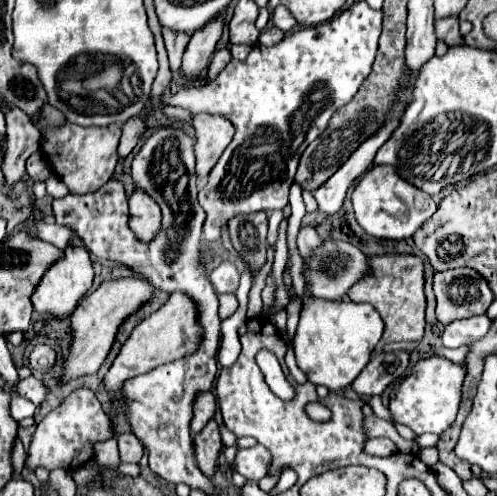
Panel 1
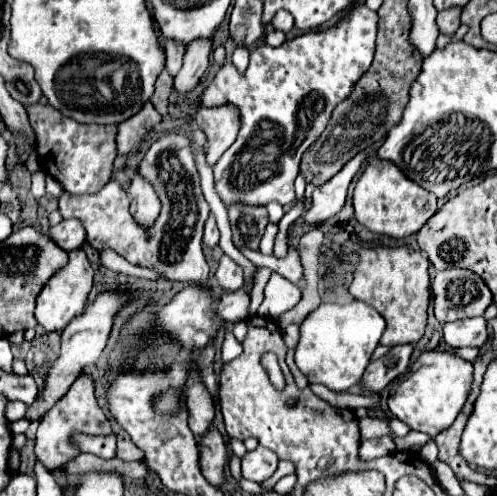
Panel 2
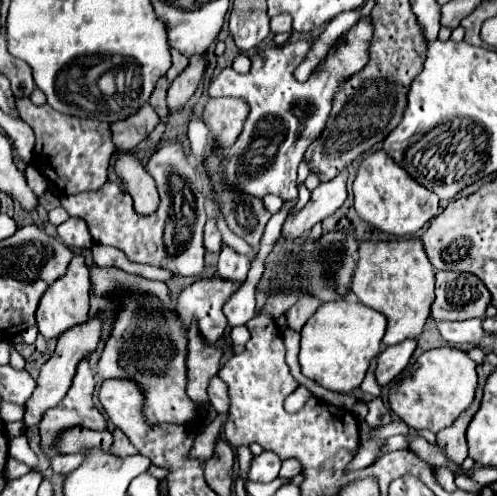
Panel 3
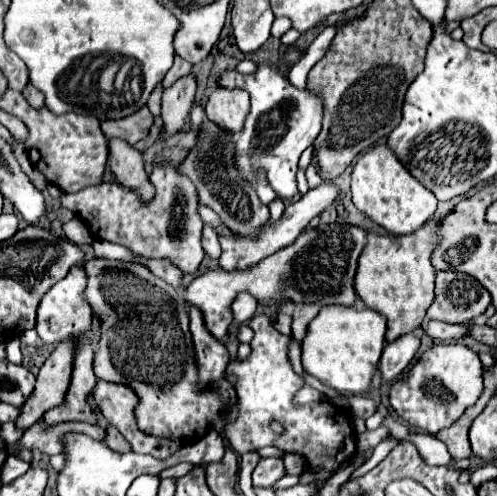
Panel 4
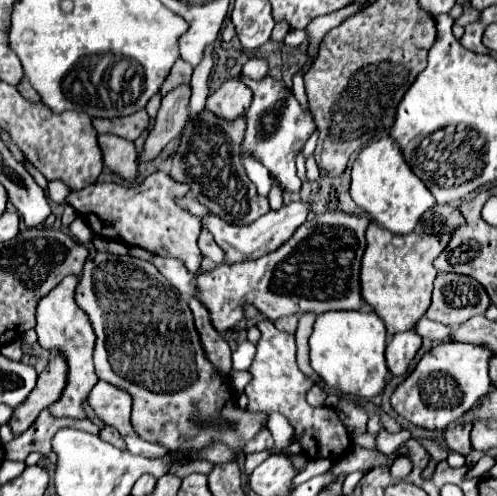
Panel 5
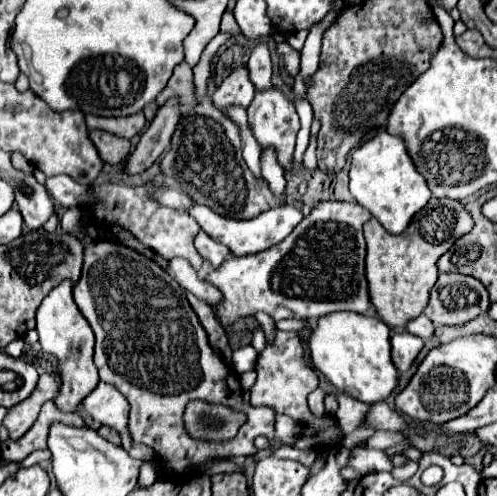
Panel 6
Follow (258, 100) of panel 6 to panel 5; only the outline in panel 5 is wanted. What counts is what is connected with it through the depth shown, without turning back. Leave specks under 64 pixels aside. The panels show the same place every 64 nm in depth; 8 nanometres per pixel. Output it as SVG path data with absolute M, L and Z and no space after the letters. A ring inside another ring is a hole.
M240 76L240 80L254 94L254 100L246 112L248 128L242 140L242 152L260 160L266 168L272 168L270 174L282 192L300 192L302 182L296 176L296 156L300 154L306 140L316 132L316 122L310 108L302 108L292 90L272 76L264 76L262 80Z

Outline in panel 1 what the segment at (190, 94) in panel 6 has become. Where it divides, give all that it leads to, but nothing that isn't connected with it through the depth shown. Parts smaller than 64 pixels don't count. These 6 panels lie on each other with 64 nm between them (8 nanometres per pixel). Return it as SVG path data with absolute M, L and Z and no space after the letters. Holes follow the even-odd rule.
M162 28L162 36L164 36L164 44L168 50L168 60L170 60L170 68L178 70L182 64L182 54L186 50L186 44L190 40L188 34L184 32L176 32L172 28Z

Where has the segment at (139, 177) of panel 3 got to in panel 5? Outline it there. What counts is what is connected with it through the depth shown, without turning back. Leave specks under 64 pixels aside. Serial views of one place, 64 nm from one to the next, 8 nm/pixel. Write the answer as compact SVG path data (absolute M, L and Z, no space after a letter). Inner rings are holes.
M100 134L100 148L104 152L104 164L126 182L138 178L138 152L132 142L116 138L112 134Z

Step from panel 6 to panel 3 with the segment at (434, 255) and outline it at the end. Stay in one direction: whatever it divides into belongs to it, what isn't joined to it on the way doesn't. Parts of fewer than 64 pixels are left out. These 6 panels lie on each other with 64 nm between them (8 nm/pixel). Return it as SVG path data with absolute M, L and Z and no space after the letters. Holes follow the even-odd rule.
M420 240L400 242L362 242L360 260L356 264L350 290L366 306L372 306L386 316L388 328L382 338L384 346L398 344L402 340L418 338L424 330L434 300L434 268L424 252Z

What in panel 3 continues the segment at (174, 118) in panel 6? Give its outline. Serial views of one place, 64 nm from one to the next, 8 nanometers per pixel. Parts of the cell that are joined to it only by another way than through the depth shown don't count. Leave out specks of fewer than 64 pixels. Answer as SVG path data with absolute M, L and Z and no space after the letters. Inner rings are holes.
M194 54L188 62L188 66L184 68L184 72L180 72L180 76L172 82L172 86L168 88L168 108L170 112L180 110L196 92L202 74L206 70L206 54Z

